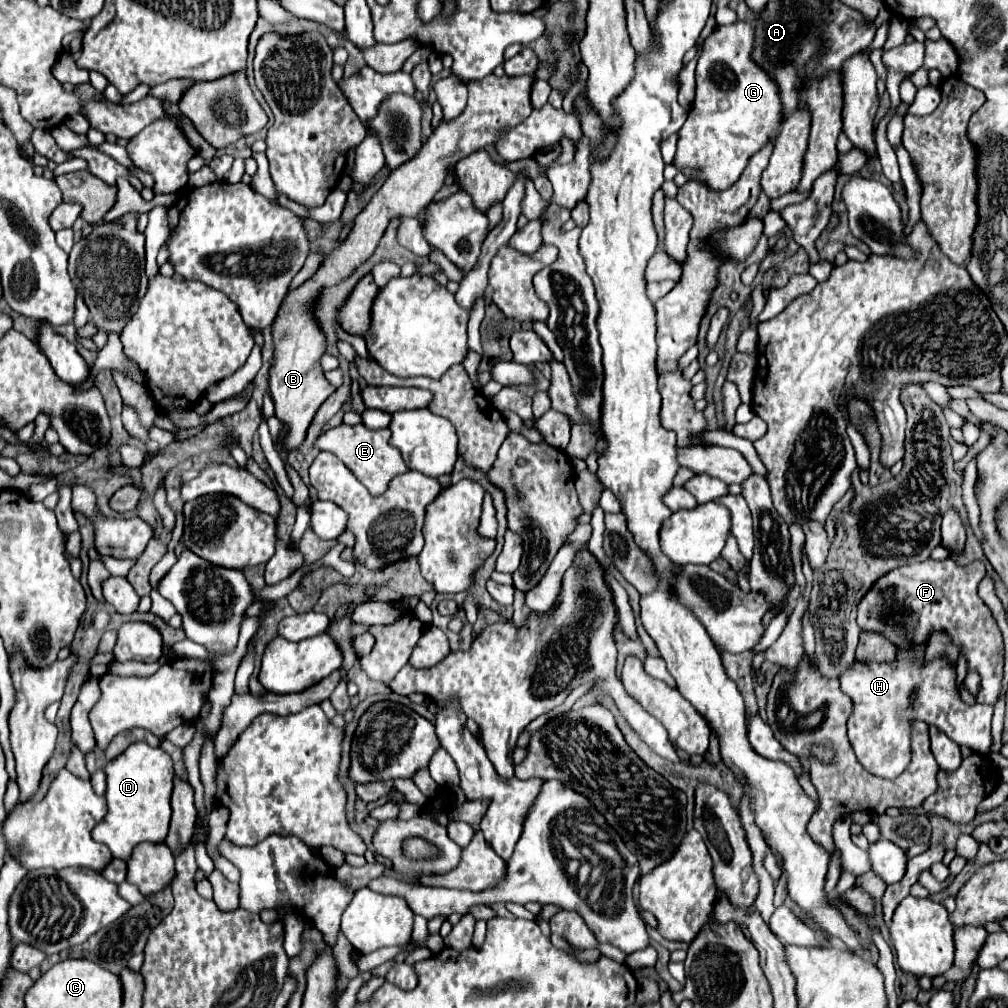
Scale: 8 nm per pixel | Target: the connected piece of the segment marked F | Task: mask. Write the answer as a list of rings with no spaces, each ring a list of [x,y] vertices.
[[[951,558],[923,560],[921,564],[907,564],[907,566],[895,568],[893,572],[887,572],[885,576],[881,576],[873,584],[873,588],[865,592],[865,596],[857,604],[857,624],[863,632],[881,632],[881,636],[885,636],[887,640],[893,640],[893,646],[899,652],[913,652],[919,646],[923,646],[933,632],[939,632],[939,630],[947,632],[951,638],[951,644],[965,654],[967,670],[975,670],[981,676],[979,702],[995,704],[1001,690],[1001,678],[1003,678],[1003,638],[995,618],[991,616],[991,610],[977,594],[977,586],[983,578],[985,578],[983,562],[959,566]]]

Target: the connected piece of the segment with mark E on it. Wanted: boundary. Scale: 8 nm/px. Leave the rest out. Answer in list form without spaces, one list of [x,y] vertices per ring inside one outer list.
[[[341,424],[337,428],[331,428],[331,430],[323,432],[317,438],[315,446],[319,450],[333,452],[337,458],[341,458],[343,464],[355,474],[355,478],[373,496],[379,496],[379,494],[383,494],[387,490],[387,486],[393,480],[393,476],[409,470],[409,466],[405,464],[401,452],[397,452],[397,448],[393,448],[389,444],[389,438],[391,438],[391,432],[387,428],[385,430],[369,430],[363,424],[357,424],[357,426],[345,426],[345,424]]]

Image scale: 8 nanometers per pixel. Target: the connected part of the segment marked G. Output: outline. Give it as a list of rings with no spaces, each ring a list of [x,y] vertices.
[[[737,20],[733,24],[717,26],[703,42],[703,50],[697,60],[697,70],[695,70],[697,96],[689,110],[687,122],[677,132],[679,140],[677,140],[677,152],[673,164],[689,180],[703,182],[705,186],[709,186],[709,190],[729,188],[741,176],[749,156],[761,150],[767,140],[775,138],[777,128],[783,120],[775,82],[761,68],[757,68],[757,64],[749,58],[751,48],[753,48],[753,28],[751,24]]]

